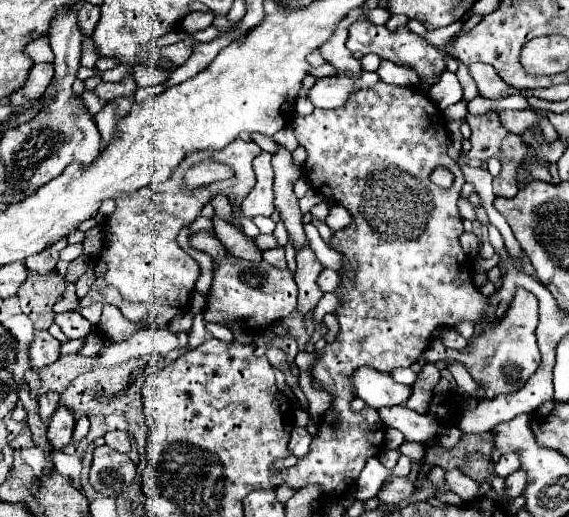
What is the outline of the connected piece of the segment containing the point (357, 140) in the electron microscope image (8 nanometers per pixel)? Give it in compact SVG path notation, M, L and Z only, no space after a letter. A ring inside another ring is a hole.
M378 81L372 87L364 87L348 97L338 109L314 109L312 115L294 119L294 135L308 151L304 165L306 177L314 189L318 189L334 203L346 207L352 215L352 223L336 231L330 239L330 247L344 257L344 265L338 271L342 277L336 295L340 299L334 315L338 317L338 335L334 343L328 343L312 365L312 381L334 395L330 409L324 413L318 433L312 437L306 457L286 471L274 475L274 487L288 485L294 491L306 485L320 485L322 497L342 497L348 485L356 483L360 471L370 457L378 457L384 447L386 427L376 409L364 409L354 413L348 409L356 397L350 389L350 373L362 365L370 365L380 373L392 373L400 367L410 367L430 347L434 331L438 327L452 327L458 321L476 323L486 311L486 297L472 283L472 263L462 251L458 237L464 233L462 217L458 213L458 195L464 185L464 175L458 165L448 157L448 129L442 111L418 89L396 87ZM436 167L446 167L454 175L450 189L442 189L430 181Z

